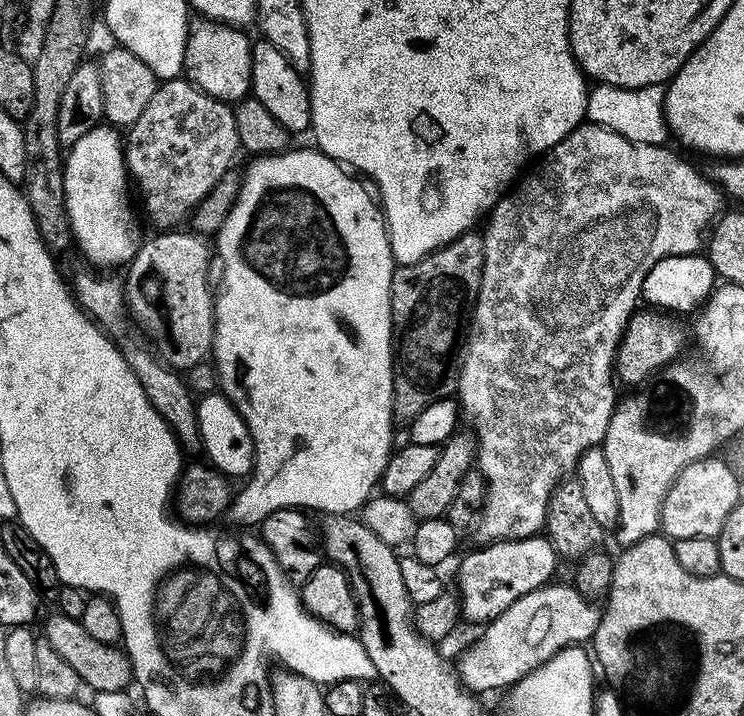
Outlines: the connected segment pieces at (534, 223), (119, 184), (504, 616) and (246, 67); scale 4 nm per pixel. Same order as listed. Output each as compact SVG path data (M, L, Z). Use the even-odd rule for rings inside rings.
M591 122L581 123L569 136L562 138L562 142L548 149L539 157L535 167L492 207L486 217L488 225L482 228L484 238L482 282L470 321L472 333L467 333L466 336L466 347L460 361L460 381L456 387L459 411L463 419L464 416L468 419L467 427L476 428L474 464L484 475L486 485L484 510L480 513L478 521L481 541L484 542L525 540L531 536L539 536L545 531L548 522L548 503L552 501L552 492L557 484L575 473L576 463L580 461L583 452L601 447L604 443L612 411L616 409L618 403L618 395L616 396L618 384L614 379L616 351L624 337L628 320L633 312L637 311L639 304L636 303L641 303L646 274L650 274L653 266L668 256L690 256L699 253L705 247L706 233L721 215L725 207L723 204L726 203L724 193L703 171L698 172L678 153L671 152L668 146L630 142L630 138L622 138L622 134L614 134L614 130L606 130Z
M101 126L90 130L86 134L82 134L82 138L78 138L78 142L74 142L67 149L64 156L64 201L66 202L66 214L68 215L68 229L72 232L72 238L75 247L80 247L80 252L85 256L89 265L95 266L100 270L112 270L115 264L121 266L127 265L132 259L136 257L136 251L141 246L142 235L140 236L140 228L136 225L136 212L132 209L132 200L128 197L128 186L130 188L130 175L127 162L124 159L125 141L122 139L121 133L118 134L117 129L112 126Z
M549 582L518 598L518 602L483 627L484 634L473 646L472 653L461 658L460 668L458 664L458 675L465 688L476 694L510 688L524 675L530 675L535 668L554 658L563 648L591 641L600 625L601 609L593 601L587 600L571 583L556 583ZM520 616L529 616L540 623L528 622L523 625L530 634L526 643L516 636L517 630L522 627Z
M196 18L186 38L183 75L206 95L225 102L245 99L252 90L252 44L239 27Z

